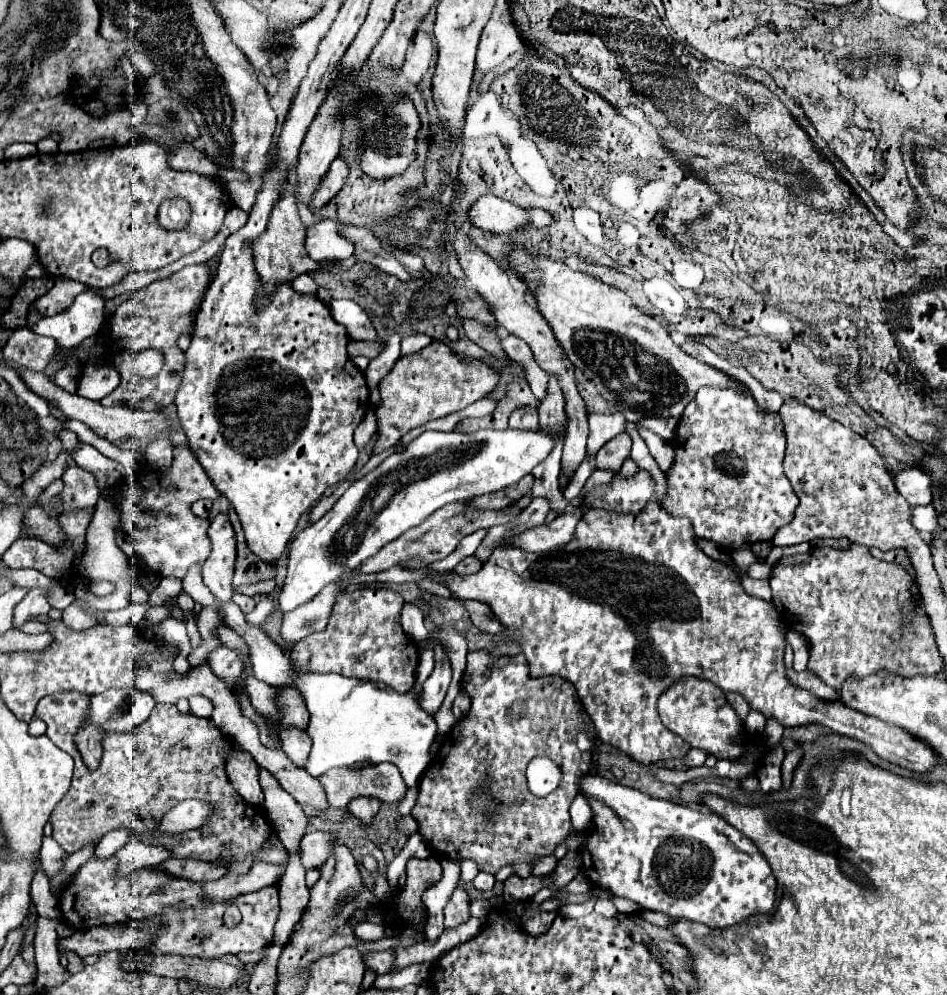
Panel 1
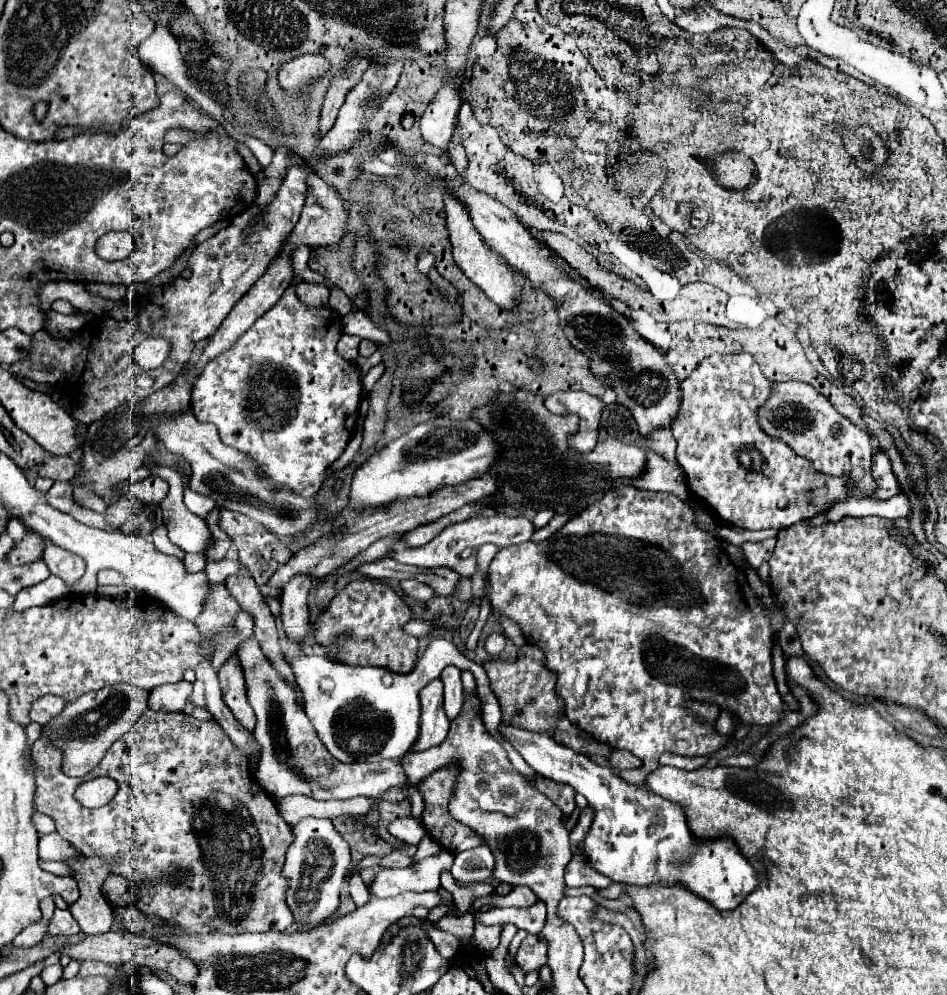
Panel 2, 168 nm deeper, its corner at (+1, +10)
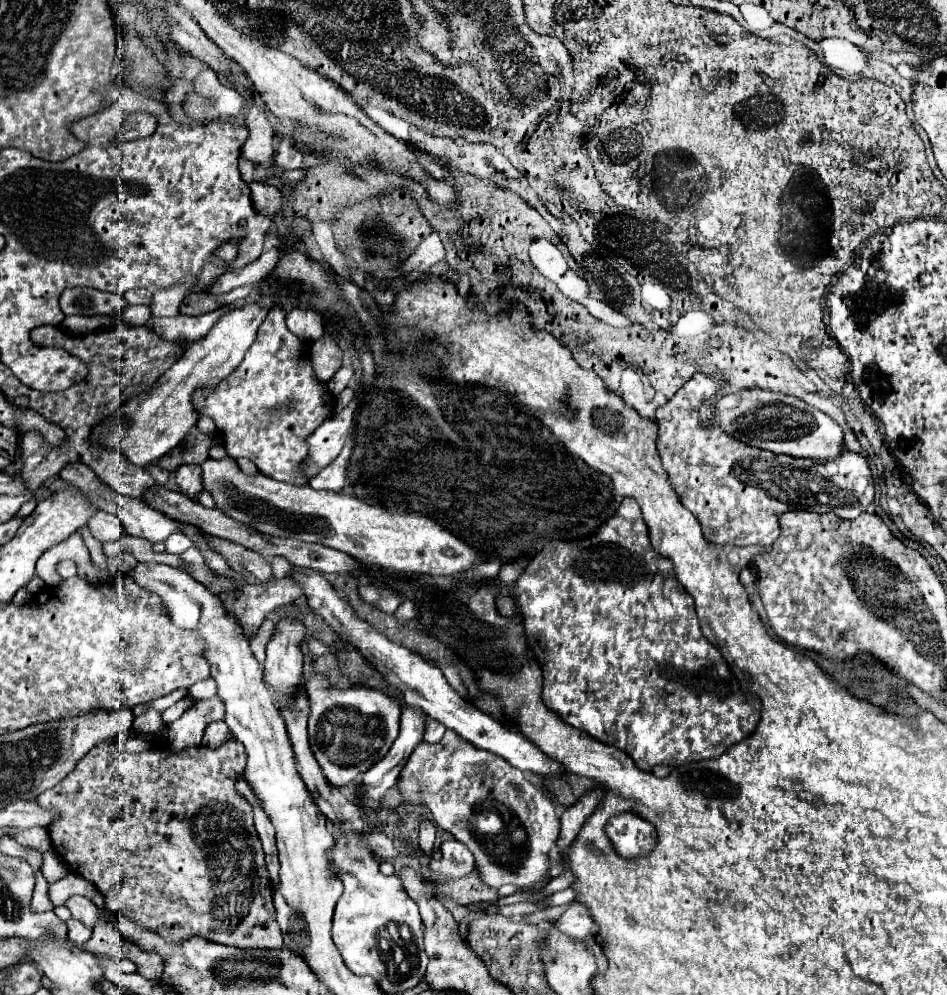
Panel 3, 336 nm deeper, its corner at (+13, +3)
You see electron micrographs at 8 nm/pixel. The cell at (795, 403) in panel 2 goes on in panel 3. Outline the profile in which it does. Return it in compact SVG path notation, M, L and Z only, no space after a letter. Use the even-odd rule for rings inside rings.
M740 390L722 396L716 404L716 414L708 426L720 426L728 436L742 440L748 446L780 452L788 456L802 456L812 460L830 460L844 450L840 426L824 412L808 406L806 402L772 390Z

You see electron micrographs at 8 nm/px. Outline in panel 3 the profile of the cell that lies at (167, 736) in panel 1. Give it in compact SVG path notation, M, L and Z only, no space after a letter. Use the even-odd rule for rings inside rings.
M234 738L226 742L222 748L196 746L196 748L178 752L176 756L174 754L160 756L158 750L148 750L142 754L124 754L124 752L118 752L112 746L112 742L100 742L94 750L90 750L76 764L76 768L58 786L40 794L36 798L36 804L40 804L42 808L58 810L60 818L48 826L54 850L66 860L66 864L70 866L74 874L84 876L98 888L98 892L104 896L104 906L116 916L128 916L128 920L132 920L134 924L140 924L144 930L156 932L168 942L184 942L190 936L202 936L206 940L212 940L224 946L242 948L242 950L256 950L256 948L274 950L274 948L282 948L284 940L282 940L282 932L274 916L270 878L268 878L268 870L264 862L264 852L262 852L260 838L256 836L256 828L252 820L252 806L248 804L248 800L244 800L244 796L236 792L236 776L242 774L244 764L246 764L244 746Z

